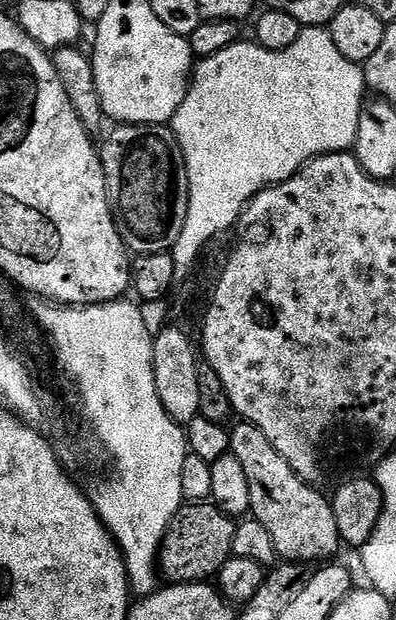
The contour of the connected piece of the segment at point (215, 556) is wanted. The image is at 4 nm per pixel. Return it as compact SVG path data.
M212 501L182 506L171 521L161 542L161 552L157 555L157 565L164 582L172 585L212 580L221 572L225 562L234 556L236 528L234 516L223 514Z

